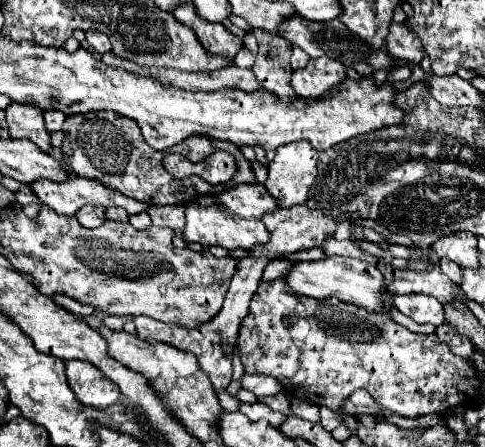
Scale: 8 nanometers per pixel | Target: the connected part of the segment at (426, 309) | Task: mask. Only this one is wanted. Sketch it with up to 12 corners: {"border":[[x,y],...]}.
{"border":[[427,294],[393,296],[395,306],[419,324],[445,324],[439,300]]}

